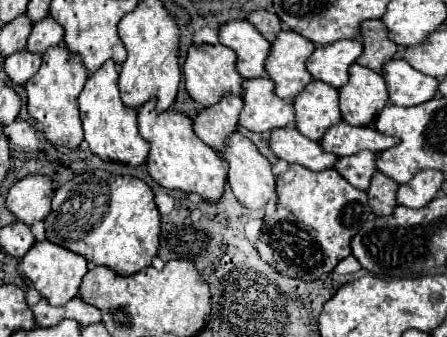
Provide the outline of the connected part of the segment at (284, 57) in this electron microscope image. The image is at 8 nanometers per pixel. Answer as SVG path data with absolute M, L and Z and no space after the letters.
M281 30L281 34L277 34L265 60L265 70L275 84L273 92L279 98L293 100L293 96L313 80L305 70L305 60L313 48L311 42L305 42L305 38L293 34L293 30Z

